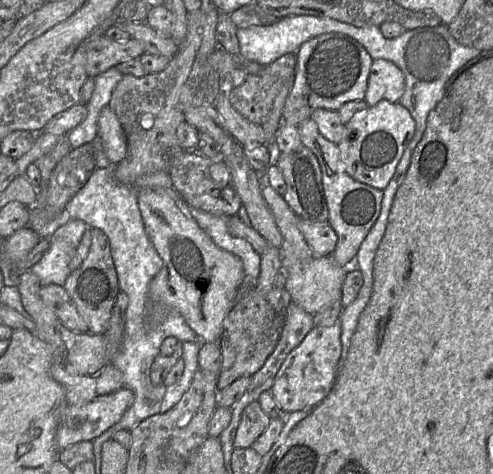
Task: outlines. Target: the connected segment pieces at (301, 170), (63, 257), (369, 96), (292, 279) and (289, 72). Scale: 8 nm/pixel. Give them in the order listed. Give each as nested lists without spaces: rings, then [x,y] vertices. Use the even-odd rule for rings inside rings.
[[[302,144],[293,152],[279,153],[277,165],[287,185],[287,191],[283,197],[291,210],[298,217],[310,222],[328,222],[328,205],[322,181],[322,171],[315,154]]]
[[[72,219],[53,233],[48,250],[29,269],[40,279],[42,285],[64,286],[71,273],[69,264],[87,228],[85,222]]]
[[[374,59],[370,68],[365,101],[368,106],[380,100],[399,102],[405,92],[405,76],[392,61]]]
[[[332,256],[312,257],[303,266],[301,273],[288,274],[284,288],[290,294],[292,303],[314,315],[321,309],[341,301],[342,286],[347,269],[348,267],[338,265]]]
[[[287,53],[258,73],[248,74],[239,86],[230,88],[232,106],[249,121],[262,125],[282,86],[293,77],[296,61],[296,53]]]

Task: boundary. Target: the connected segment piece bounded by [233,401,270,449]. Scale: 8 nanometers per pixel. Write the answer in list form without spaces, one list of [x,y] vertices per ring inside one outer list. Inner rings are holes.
[[[258,401],[249,404],[243,411],[234,439],[234,449],[248,448],[267,429],[270,418]]]

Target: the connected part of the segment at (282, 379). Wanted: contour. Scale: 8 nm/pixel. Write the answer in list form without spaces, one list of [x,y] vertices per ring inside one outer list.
[[[314,326],[294,348],[276,374],[270,389],[283,416],[296,411],[313,409],[332,390],[342,362],[341,326]]]

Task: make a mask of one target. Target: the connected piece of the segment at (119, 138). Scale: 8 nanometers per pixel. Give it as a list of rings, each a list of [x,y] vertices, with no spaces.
[[[109,105],[102,109],[98,117],[98,135],[111,164],[120,163],[127,153],[127,138],[117,115]]]

